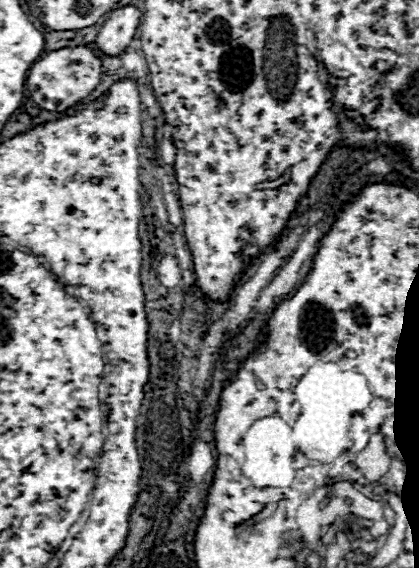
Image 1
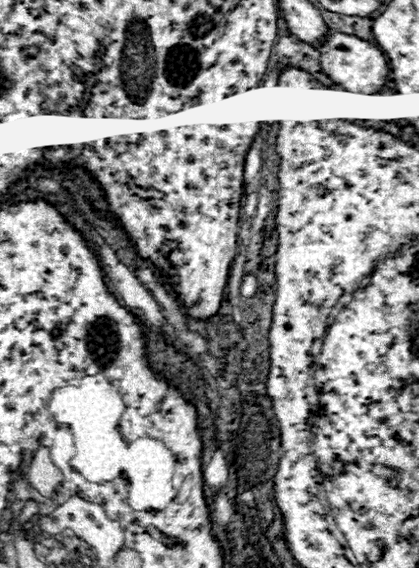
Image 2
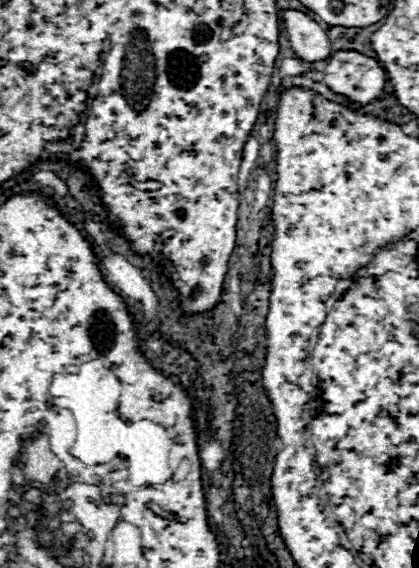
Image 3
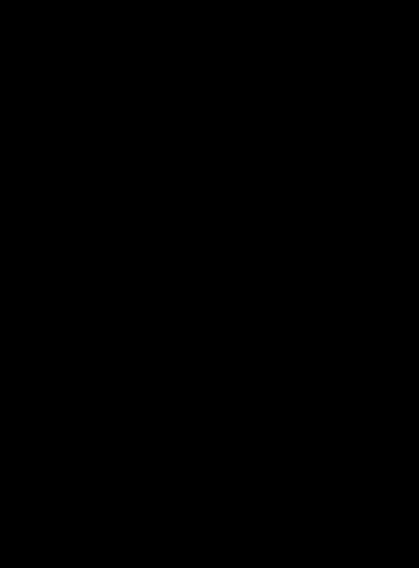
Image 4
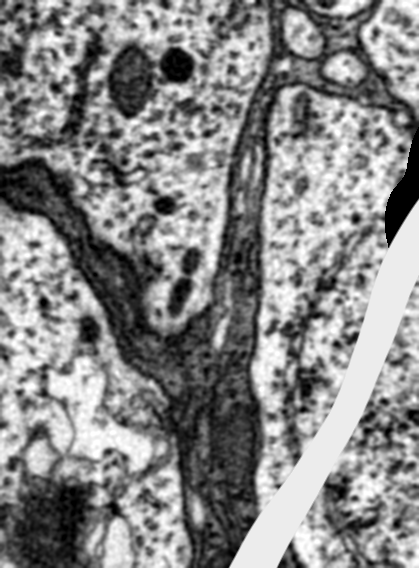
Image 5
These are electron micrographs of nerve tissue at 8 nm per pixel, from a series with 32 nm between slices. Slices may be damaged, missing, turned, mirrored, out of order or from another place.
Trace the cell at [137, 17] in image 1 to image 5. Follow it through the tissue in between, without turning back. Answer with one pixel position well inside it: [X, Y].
[301, 35]

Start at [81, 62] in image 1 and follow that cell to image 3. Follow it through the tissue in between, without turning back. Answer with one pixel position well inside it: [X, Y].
[358, 78]

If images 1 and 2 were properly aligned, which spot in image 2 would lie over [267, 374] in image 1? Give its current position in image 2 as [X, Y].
[152, 390]

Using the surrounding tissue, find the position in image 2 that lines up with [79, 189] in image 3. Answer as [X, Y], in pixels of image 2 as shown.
[80, 200]

